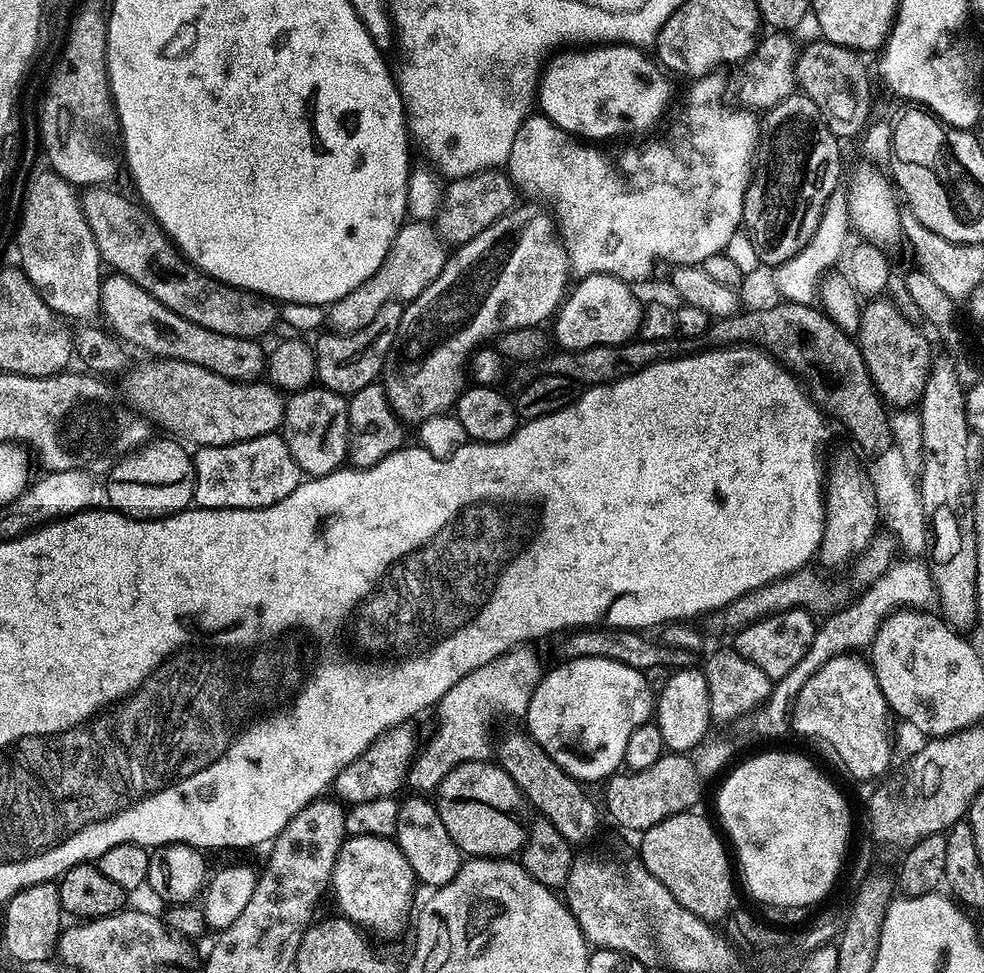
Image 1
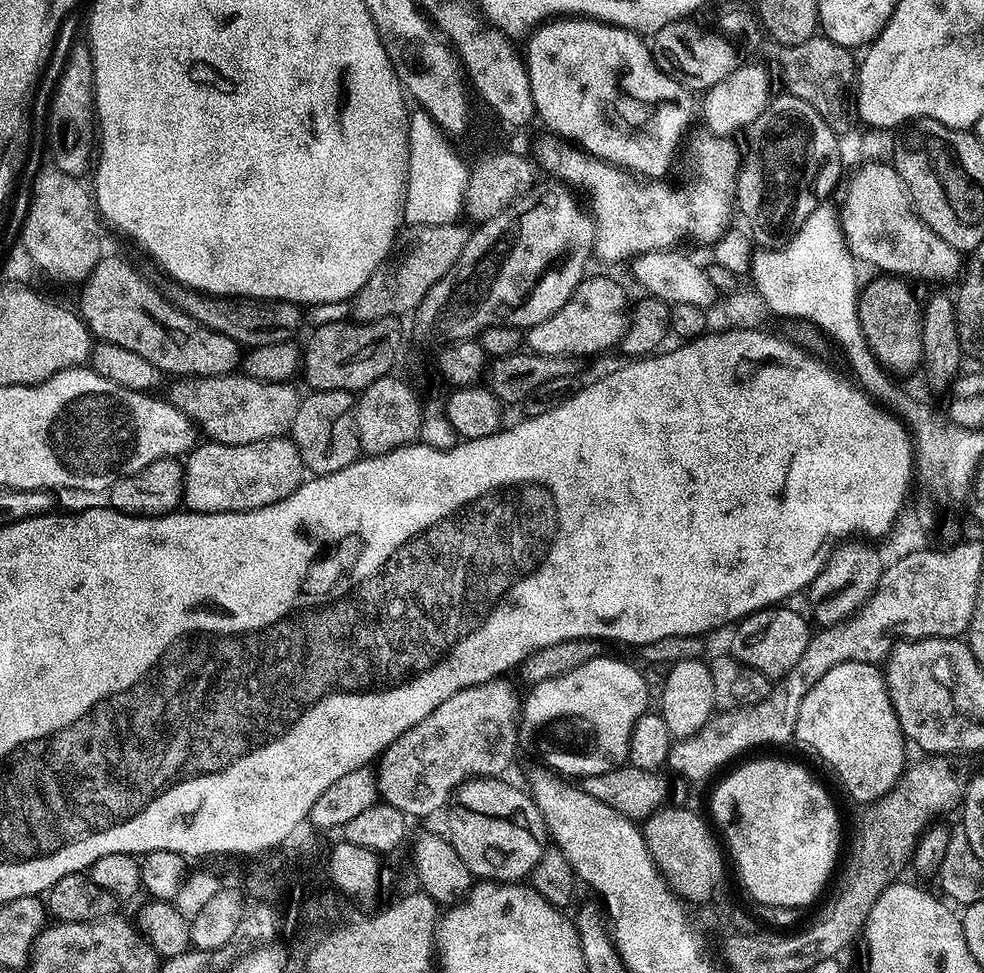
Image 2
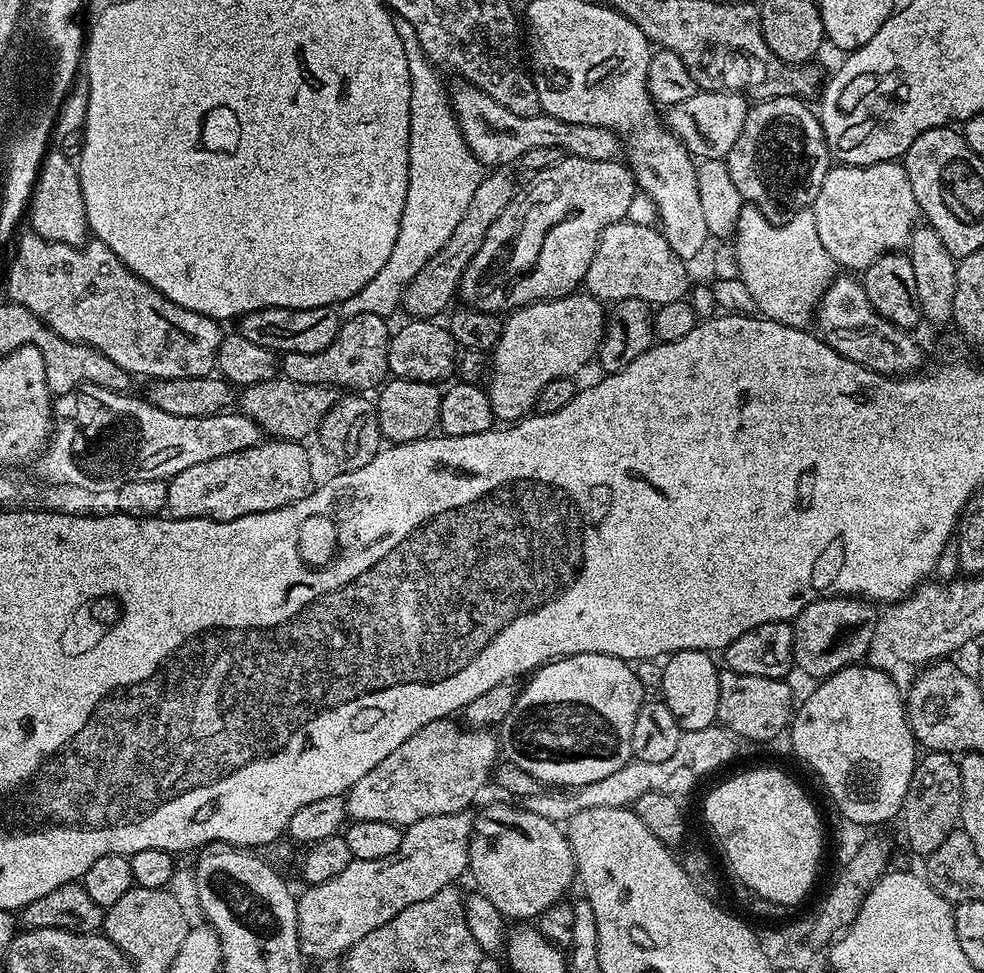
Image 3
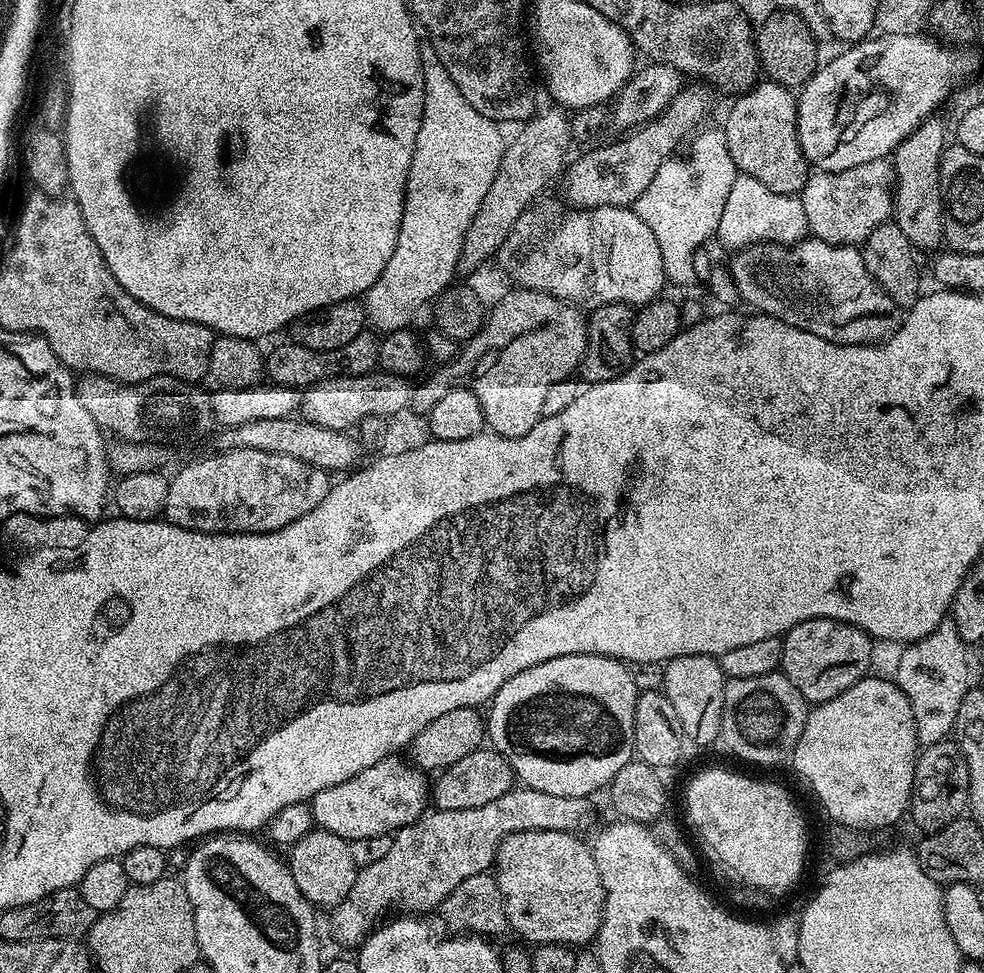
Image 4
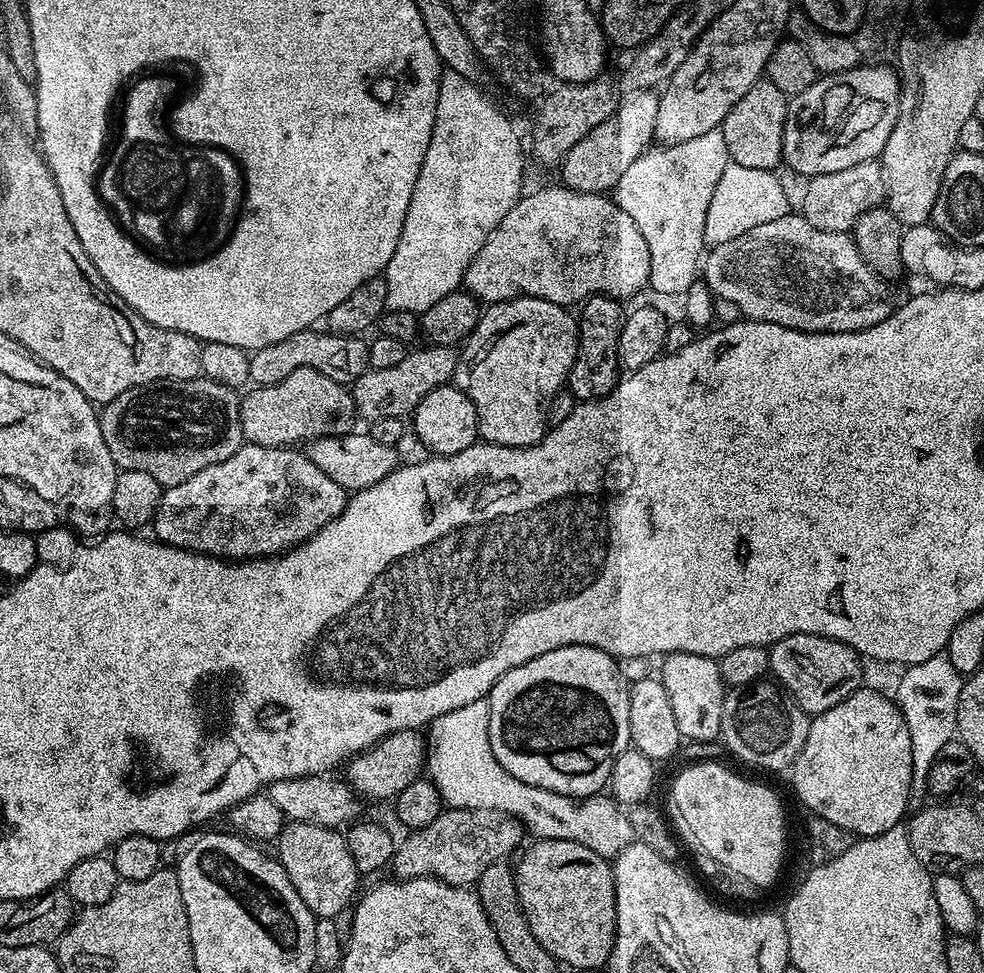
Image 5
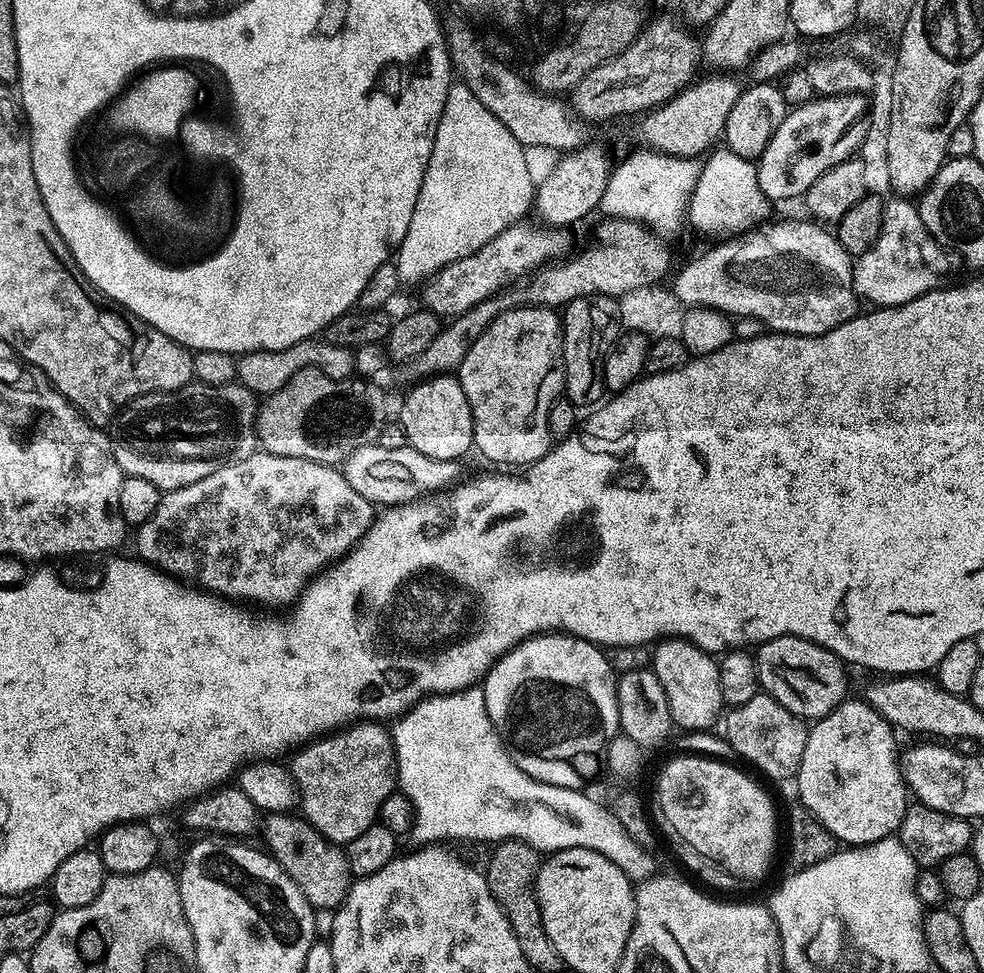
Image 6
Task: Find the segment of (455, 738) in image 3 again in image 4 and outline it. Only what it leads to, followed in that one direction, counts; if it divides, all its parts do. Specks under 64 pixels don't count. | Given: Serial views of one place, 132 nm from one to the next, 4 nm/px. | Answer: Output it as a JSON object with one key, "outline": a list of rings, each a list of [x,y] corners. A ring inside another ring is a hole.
{"outline":[[[399,755],[388,756],[382,762],[362,770],[362,774],[354,774],[354,778],[346,778],[346,782],[338,782],[338,786],[330,786],[314,794],[310,807],[315,827],[338,834],[344,840],[351,842],[358,838],[395,834],[399,828],[416,823],[425,815],[430,804],[430,780],[421,769],[413,766],[407,759],[404,759],[405,761],[400,759]]]}

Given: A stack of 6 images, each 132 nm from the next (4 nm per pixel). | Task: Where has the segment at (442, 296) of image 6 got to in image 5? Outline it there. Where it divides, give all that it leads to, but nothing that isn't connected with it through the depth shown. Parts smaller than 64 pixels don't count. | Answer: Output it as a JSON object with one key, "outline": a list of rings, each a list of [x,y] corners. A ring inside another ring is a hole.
{"outline":[[[557,186],[557,188],[540,188],[533,196],[521,195],[514,207],[506,214],[506,218],[502,218],[502,222],[498,222],[496,229],[488,235],[482,250],[478,250],[478,254],[470,262],[464,275],[463,287],[475,296],[477,301],[483,302],[485,305],[497,304],[503,300],[513,300],[516,296],[533,296],[534,298],[542,298],[546,302],[573,306],[572,304],[576,303],[579,305],[589,296],[611,296],[613,298],[632,296],[635,292],[645,291],[648,288],[649,278],[650,250],[646,246],[646,238],[642,238],[638,226],[634,226],[634,218],[630,218],[630,214],[626,214],[626,210],[618,207],[615,199],[598,192],[575,192],[572,188]]]}

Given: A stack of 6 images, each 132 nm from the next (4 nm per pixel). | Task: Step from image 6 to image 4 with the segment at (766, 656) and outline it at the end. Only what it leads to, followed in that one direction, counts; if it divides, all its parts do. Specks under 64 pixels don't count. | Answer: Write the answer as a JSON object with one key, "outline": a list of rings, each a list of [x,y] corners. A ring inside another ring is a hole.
{"outline":[[[830,618],[807,620],[784,633],[780,668],[809,705],[825,704],[830,698],[838,698],[842,690],[850,690],[854,682],[869,675],[873,641],[873,637],[853,624]]]}

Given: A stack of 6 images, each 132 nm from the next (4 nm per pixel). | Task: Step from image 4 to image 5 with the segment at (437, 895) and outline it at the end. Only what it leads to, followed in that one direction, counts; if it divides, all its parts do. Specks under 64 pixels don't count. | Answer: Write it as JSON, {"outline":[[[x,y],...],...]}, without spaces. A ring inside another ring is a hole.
{"outline":[[[453,808],[441,811],[430,826],[418,828],[407,833],[405,840],[399,841],[396,853],[392,856],[391,871],[399,879],[413,880],[419,876],[431,876],[433,880],[441,880],[447,884],[458,884],[461,886],[475,885],[479,880],[482,870],[494,862],[508,858],[508,855],[521,847],[520,839],[526,836],[525,829],[515,816],[506,816],[502,812],[481,812],[467,808]]]}

